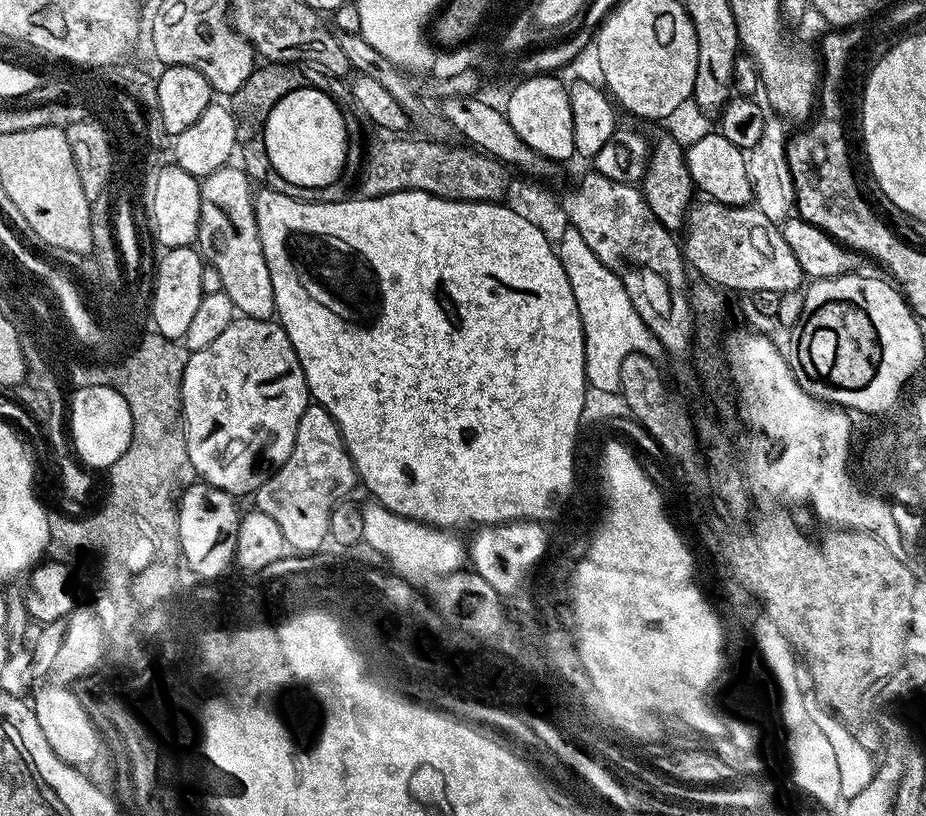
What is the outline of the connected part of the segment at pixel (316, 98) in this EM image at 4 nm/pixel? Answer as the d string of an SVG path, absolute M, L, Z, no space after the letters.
M305 86L286 94L274 110L270 110L264 123L266 154L272 168L286 182L306 188L324 188L341 179L350 135L346 127L346 116L320 88Z

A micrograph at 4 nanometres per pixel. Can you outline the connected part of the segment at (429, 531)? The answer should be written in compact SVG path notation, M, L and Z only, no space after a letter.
M368 502L363 505L364 514L362 516L362 528L364 530L363 543L369 548L378 550L382 558L389 565L392 563L391 571L395 575L401 576L404 580L413 585L436 584L447 581L449 576L455 572L461 571L469 563L470 557L465 541L460 541L455 531L445 530L443 528L433 528L430 524L423 524L421 520L411 520L405 516L400 516L397 512L392 512L384 504Z

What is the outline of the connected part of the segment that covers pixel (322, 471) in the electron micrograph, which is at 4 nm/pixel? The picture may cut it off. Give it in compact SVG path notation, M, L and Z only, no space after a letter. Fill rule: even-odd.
M310 402L302 418L298 418L298 434L290 458L254 494L255 507L278 522L284 543L293 553L319 553L325 547L324 540L329 539L333 510L345 503L355 488L356 467L334 418L321 404Z

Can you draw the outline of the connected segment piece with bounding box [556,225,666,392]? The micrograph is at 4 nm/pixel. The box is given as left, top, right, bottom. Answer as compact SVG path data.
M569 225L556 249L559 261L570 279L574 291L576 309L579 311L584 332L584 379L587 386L601 390L619 392L622 362L635 352L657 362L665 359L664 347L649 328L638 312L634 310L630 296L622 282L608 267L603 266L590 246L583 241L578 230Z

